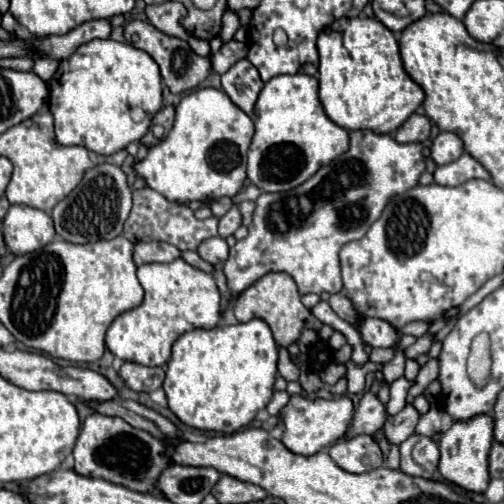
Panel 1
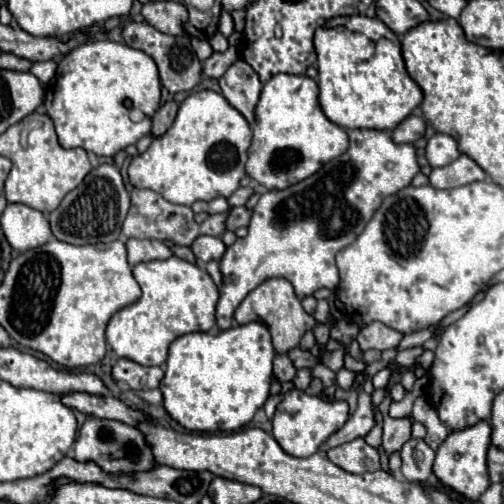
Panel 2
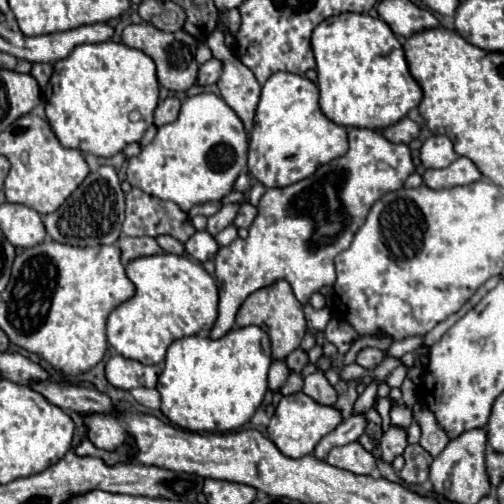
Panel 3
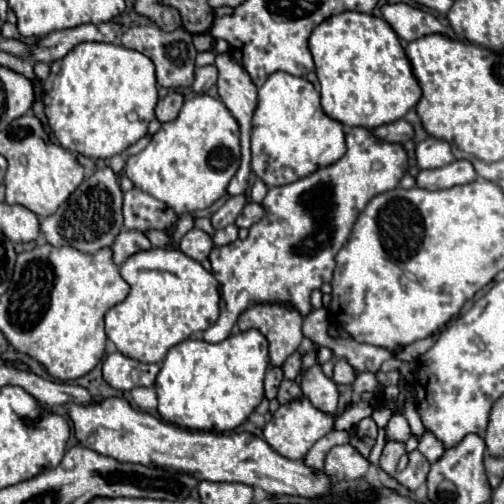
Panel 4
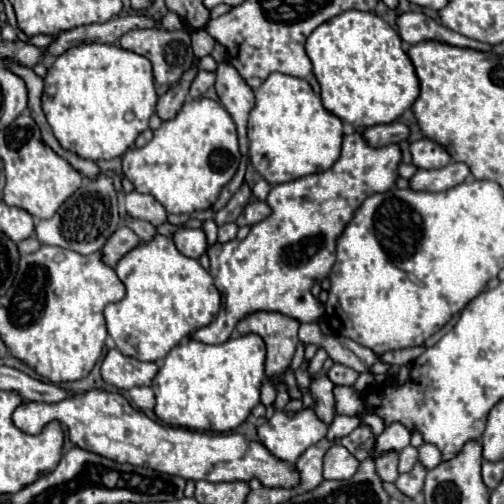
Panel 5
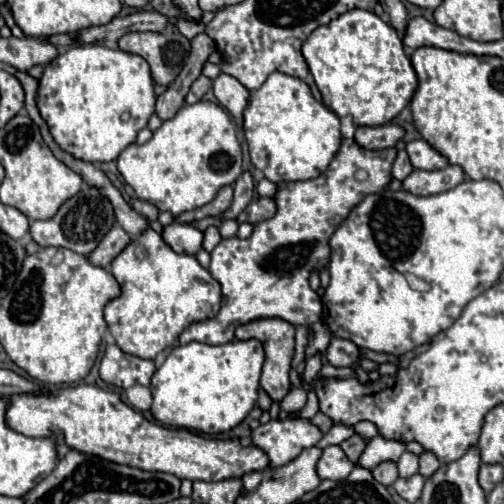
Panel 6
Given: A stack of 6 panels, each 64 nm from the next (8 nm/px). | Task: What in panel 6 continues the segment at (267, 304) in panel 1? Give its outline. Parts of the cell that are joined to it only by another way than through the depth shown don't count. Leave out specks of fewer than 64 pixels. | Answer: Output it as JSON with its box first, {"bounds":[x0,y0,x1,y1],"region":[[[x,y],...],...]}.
{"bounds":[236,320,296,402],"region":[[[254,320],[248,324],[242,324],[236,328],[236,338],[238,340],[258,340],[264,346],[266,352],[266,362],[264,362],[264,370],[262,370],[262,378],[260,378],[260,386],[262,390],[272,398],[272,402],[282,402],[284,396],[292,390],[290,386],[290,360],[294,354],[294,332],[296,328],[284,320]]]}

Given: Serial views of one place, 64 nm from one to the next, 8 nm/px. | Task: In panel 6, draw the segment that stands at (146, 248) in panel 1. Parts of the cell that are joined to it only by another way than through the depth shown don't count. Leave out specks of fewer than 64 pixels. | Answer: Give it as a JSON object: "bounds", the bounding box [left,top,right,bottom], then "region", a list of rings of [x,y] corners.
{"bounds":[88,226,130,268],"region":[[[114,226],[114,228],[100,240],[100,244],[96,246],[96,250],[88,254],[88,260],[90,260],[94,266],[110,268],[110,262],[122,252],[122,248],[124,248],[128,242],[130,242],[130,236],[128,236],[120,226]]]}

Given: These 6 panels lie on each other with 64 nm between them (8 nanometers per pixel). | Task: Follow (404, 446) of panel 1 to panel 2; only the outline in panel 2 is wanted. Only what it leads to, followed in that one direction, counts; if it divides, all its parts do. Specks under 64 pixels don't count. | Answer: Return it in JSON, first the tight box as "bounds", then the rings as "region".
{"bounds":[400,440,434,482],"region":[[[410,440],[400,450],[402,454],[402,474],[408,482],[426,482],[432,474],[434,450],[424,440]]]}

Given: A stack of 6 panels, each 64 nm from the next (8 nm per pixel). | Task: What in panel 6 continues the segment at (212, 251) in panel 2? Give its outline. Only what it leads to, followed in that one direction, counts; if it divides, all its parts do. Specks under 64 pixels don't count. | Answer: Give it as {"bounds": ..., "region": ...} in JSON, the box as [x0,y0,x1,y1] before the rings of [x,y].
{"bounds":[162,222,202,254],"region":[[[172,222],[164,226],[162,240],[178,254],[196,254],[202,248],[202,232],[192,224]]]}

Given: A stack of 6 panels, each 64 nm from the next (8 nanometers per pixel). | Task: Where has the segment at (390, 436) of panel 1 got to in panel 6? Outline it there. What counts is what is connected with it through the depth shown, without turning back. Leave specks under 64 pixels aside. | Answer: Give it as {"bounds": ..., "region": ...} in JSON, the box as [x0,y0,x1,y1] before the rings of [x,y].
{"bounds":[372,462,398,486],"region":[[[384,462],[384,464],[380,464],[380,466],[376,466],[376,468],[372,470],[372,476],[374,476],[374,480],[378,480],[382,486],[392,486],[394,480],[398,478],[398,468],[396,468],[394,462]]]}

